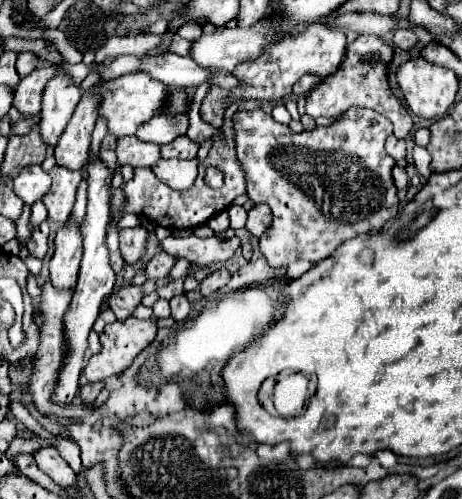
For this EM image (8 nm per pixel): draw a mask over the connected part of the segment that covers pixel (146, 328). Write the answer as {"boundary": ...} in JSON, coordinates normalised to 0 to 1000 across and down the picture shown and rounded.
{"boundary":[[[279,637],[271,645],[245,645],[236,653],[227,653],[227,665],[214,673],[223,701],[214,709],[197,713],[197,721],[188,725],[188,737],[180,741],[184,758],[193,766],[219,766],[227,758],[258,754],[288,729],[292,713],[301,713],[305,701],[323,697],[335,685],[335,673],[340,673],[340,637],[327,637],[327,641]]]}

